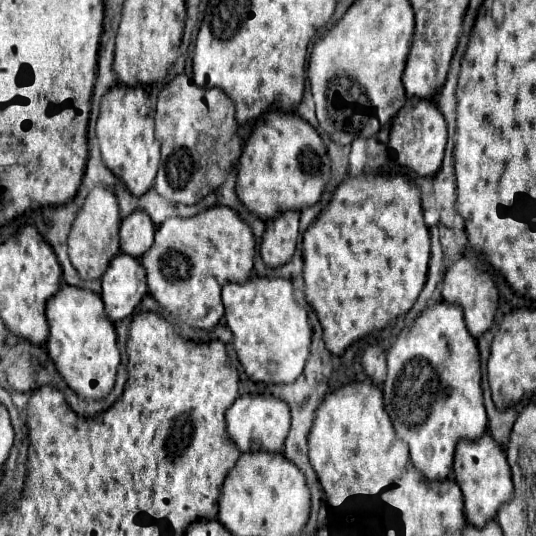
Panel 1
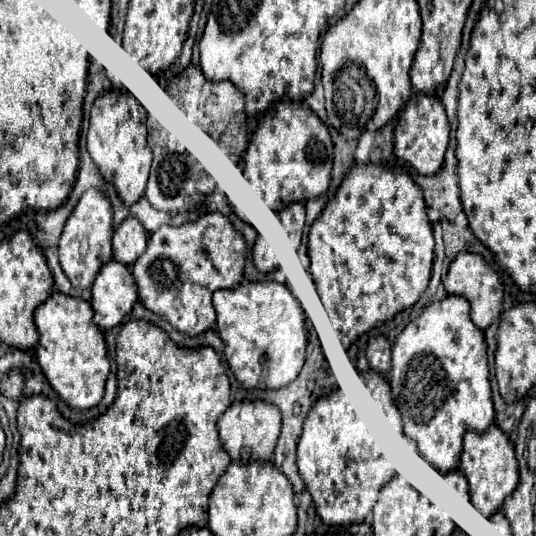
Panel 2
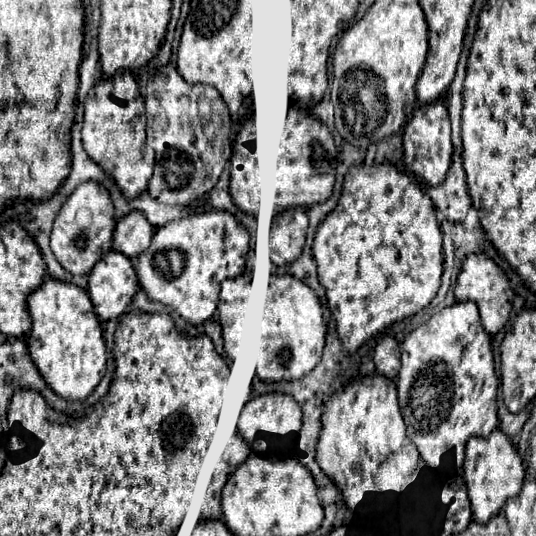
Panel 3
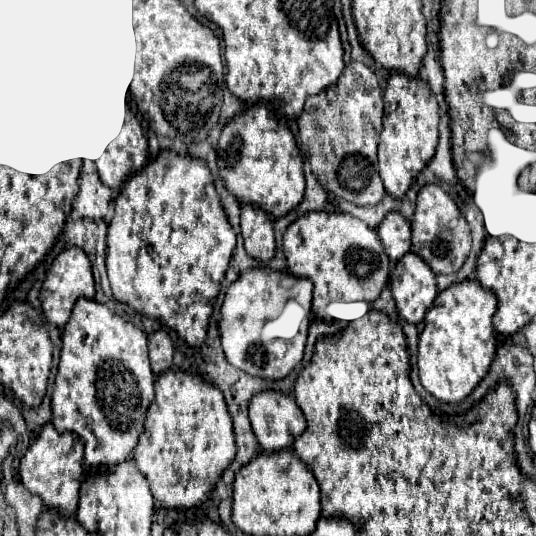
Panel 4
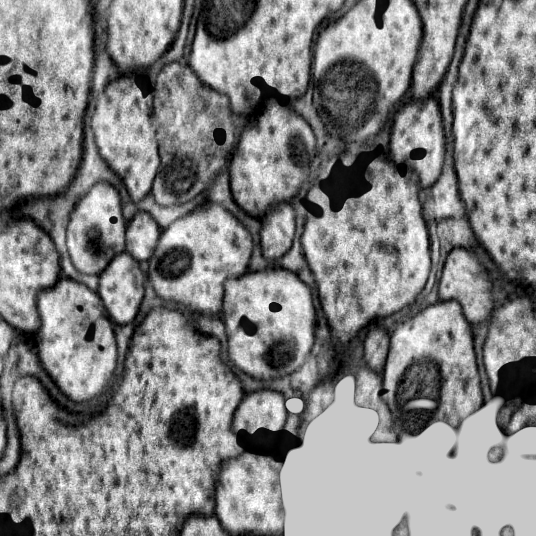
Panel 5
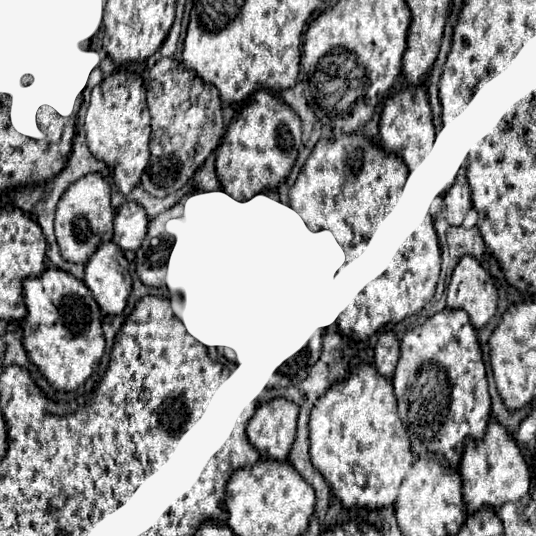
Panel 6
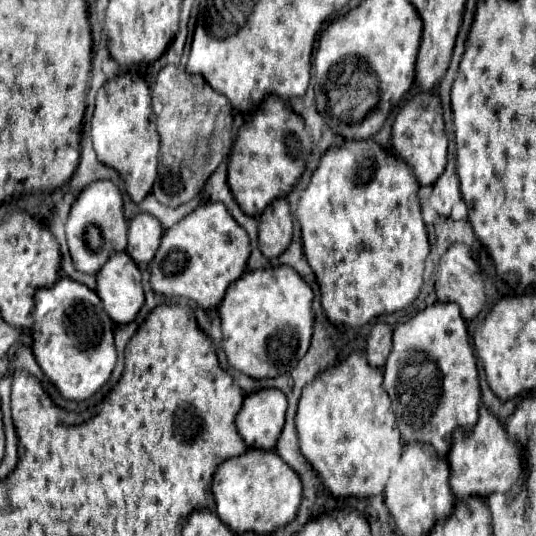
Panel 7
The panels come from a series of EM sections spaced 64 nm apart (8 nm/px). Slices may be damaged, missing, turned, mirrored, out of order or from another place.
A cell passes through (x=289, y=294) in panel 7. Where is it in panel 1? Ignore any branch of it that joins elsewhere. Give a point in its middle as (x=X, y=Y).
(x=272, y=333)

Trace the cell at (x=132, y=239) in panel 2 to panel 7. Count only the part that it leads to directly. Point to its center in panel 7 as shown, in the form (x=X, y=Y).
(x=144, y=236)

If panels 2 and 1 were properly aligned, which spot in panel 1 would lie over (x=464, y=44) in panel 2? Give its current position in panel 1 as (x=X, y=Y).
(x=460, y=47)

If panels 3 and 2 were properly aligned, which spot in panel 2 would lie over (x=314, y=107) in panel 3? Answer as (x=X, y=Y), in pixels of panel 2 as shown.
(x=306, y=97)

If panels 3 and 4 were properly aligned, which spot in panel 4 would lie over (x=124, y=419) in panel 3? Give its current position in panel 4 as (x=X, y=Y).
(x=401, y=420)

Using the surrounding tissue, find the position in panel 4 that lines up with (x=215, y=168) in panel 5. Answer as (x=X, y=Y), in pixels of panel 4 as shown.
(x=320, y=168)

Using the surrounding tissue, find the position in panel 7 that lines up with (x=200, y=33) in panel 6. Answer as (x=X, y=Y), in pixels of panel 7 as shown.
(x=207, y=39)

